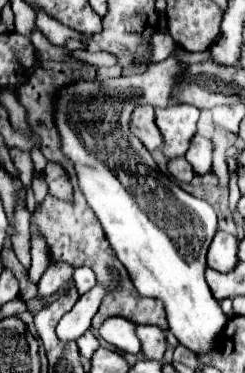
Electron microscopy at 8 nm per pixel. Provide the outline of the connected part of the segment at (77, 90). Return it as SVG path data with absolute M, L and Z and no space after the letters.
M172 54L162 62L150 64L144 74L132 74L128 78L108 78L102 82L76 82L60 92L56 106L56 126L62 138L62 150L76 166L78 182L88 200L88 206L98 216L112 250L126 266L138 294L160 298L168 314L170 332L178 338L180 344L190 348L196 356L202 356L216 350L216 338L228 322L228 316L220 310L218 300L212 296L204 280L206 250L218 230L216 212L208 202L184 192L176 182L172 184L172 180L158 170L144 144L128 128L130 114L136 106L168 106L172 102L172 92L178 86L178 76L184 68L186 64Z

